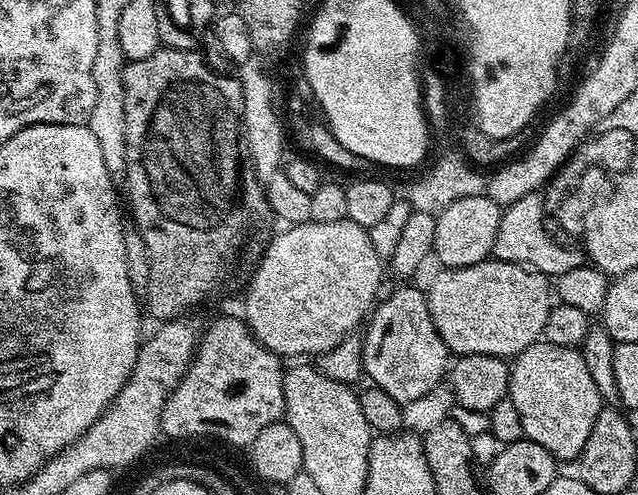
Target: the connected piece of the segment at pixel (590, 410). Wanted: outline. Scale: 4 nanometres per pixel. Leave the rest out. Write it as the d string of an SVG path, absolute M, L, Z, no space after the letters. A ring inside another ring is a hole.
M540 340L514 355L510 367L511 383L507 392L521 416L523 436L541 444L541 448L546 448L554 456L556 463L574 463L585 448L585 440L589 440L589 432L593 432L593 420L597 420L599 411L605 406L603 397L597 392L597 384L593 384L593 376L585 366L582 349Z

